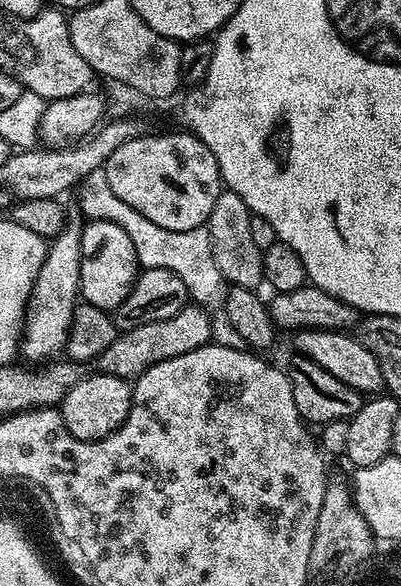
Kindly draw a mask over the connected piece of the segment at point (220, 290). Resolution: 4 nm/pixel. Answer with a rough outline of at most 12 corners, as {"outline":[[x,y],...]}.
{"outline":[[103,169],[80,180],[88,221],[118,223],[144,269],[174,271],[193,302],[223,302],[207,228],[166,231],[122,203]]}

